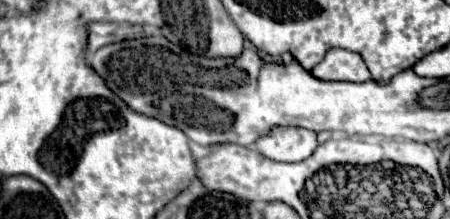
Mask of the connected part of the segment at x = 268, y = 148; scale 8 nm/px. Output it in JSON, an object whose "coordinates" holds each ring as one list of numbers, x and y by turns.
{"coordinates":[[272,127,268,135,256,139,254,147,272,161,296,163,312,155,318,146,317,134,302,127]]}

